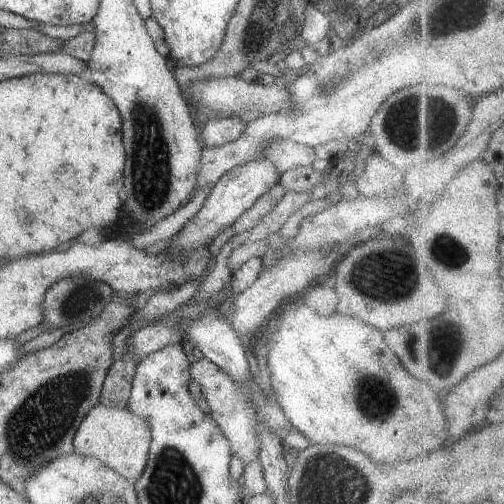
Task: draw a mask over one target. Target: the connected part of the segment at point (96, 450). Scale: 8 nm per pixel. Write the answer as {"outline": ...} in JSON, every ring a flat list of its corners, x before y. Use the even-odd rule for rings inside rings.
{"outline":[[101,403,93,405,77,426,72,445,75,454,95,457,119,476,133,483,141,476,148,459,150,426,145,419,131,414,126,408,107,408]]}

